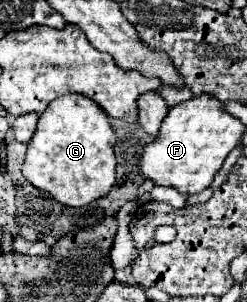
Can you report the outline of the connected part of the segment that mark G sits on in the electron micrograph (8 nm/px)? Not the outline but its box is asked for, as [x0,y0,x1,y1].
[22,94,116,206]

